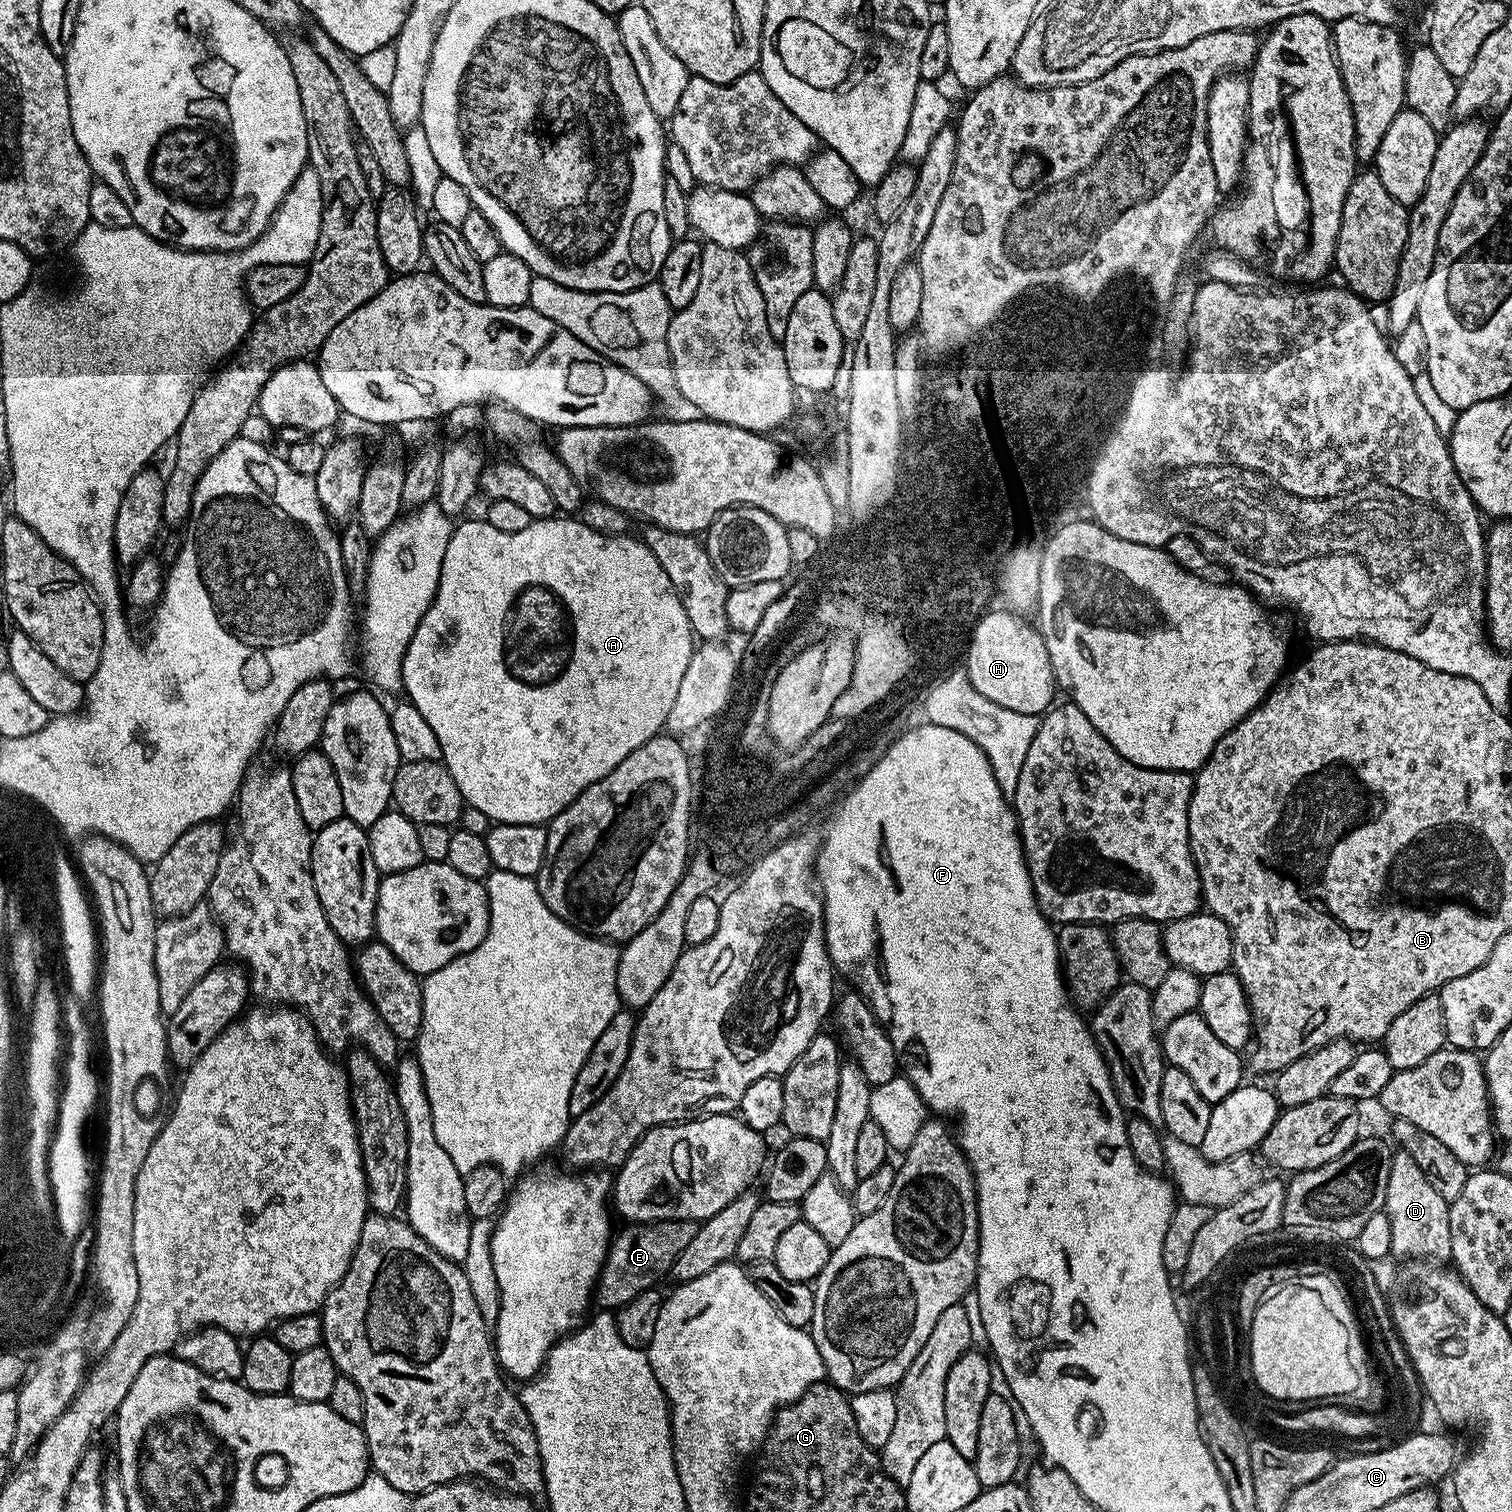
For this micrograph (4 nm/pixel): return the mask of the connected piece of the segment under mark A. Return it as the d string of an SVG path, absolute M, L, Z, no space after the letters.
M564 514L533 520L526 530L518 530L518 534L494 530L494 526L490 526L484 518L467 520L460 522L465 524L457 523L453 527L452 537L446 546L446 558L442 558L436 597L422 622L418 622L414 638L410 638L410 646L402 662L403 691L408 692L407 699L418 706L422 718L426 718L427 724L433 728L442 746L442 763L450 770L454 782L458 782L458 790L464 795L467 807L482 810L482 814L497 824L547 825L590 786L594 786L594 782L606 778L606 774L610 774L622 758L634 754L638 746L657 736L667 725L670 706L674 706L678 686L682 686L682 676L690 666L694 633L666 572L643 540L635 535L607 536L586 526L583 520Z

